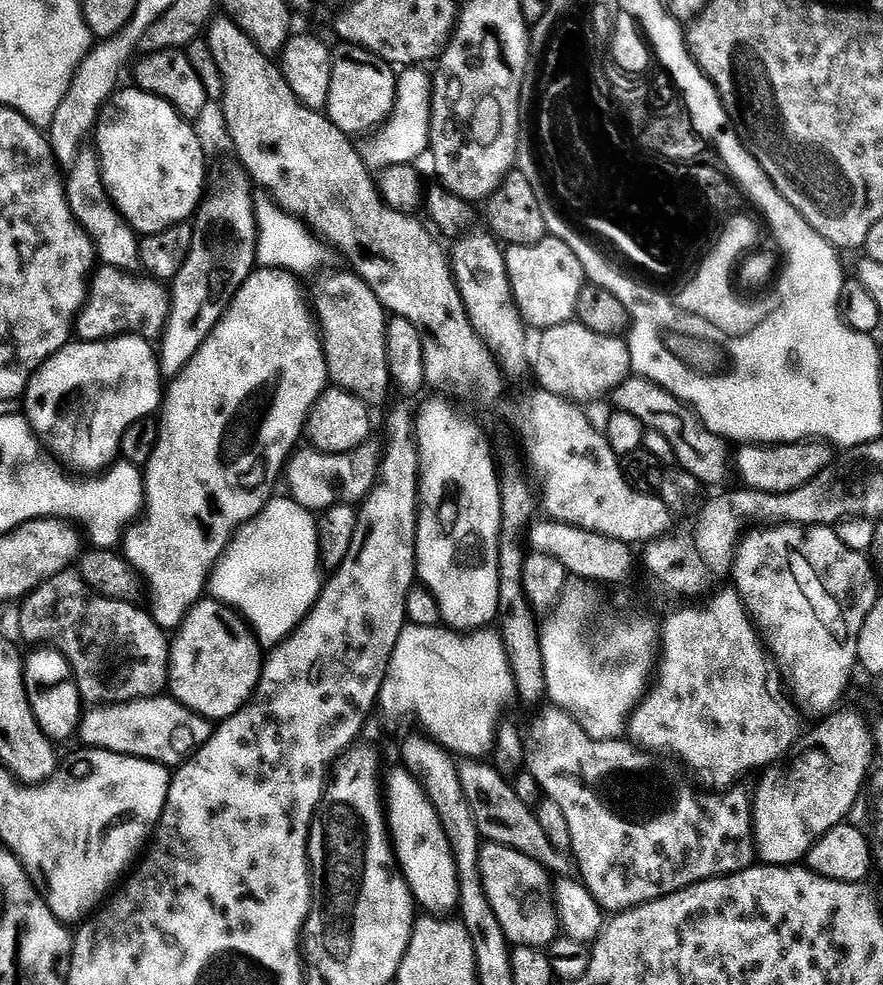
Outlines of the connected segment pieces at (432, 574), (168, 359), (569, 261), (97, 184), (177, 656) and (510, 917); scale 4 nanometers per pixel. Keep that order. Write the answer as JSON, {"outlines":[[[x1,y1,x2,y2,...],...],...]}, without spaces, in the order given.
{"outlines":[[[416,513,416,571,418,580,423,587,428,588,434,594,434,598,440,607,440,618,445,625,456,630,476,630,481,626,488,626,492,619,498,616,500,606,500,586,494,586,492,574,474,574,474,572,462,572,458,568,460,564,452,562,454,550,448,550,448,542,438,536,440,528,432,526,434,514,423,516]],[[235,159,224,160,207,169,206,195,200,202,200,207,194,216,192,229,192,245,190,254,178,270,176,279,171,281,170,299,172,309,168,315,168,323,162,329,164,345,159,345,158,359,160,362,160,375,171,378,177,375,194,358,194,354,206,342,209,335,206,322,200,322,200,326,194,326,194,318,200,312,204,298,206,298,206,286,208,286,208,274,214,268,228,266,236,268,236,282,246,282,246,278,252,275,257,267,256,241,256,202,254,199,254,181,244,168,244,165]],[[545,238,534,246,511,246,504,252,508,281,525,325,536,330,567,324,575,317,578,294,582,294,586,277,582,262,566,242]],[[89,150,77,158,72,173,67,173,66,191,72,219,79,222,86,235,92,239,92,247,96,250,99,263,108,264,104,266,120,274,139,273,141,266,138,233,128,225,109,196,108,187,104,185,104,173,100,170,100,158,95,151]],[[201,598,189,609,170,644,170,695,213,722,229,720,252,698,260,682,262,645,247,620,219,600]],[[485,843,480,850,480,877,486,898,509,945,547,949,561,935,554,892,548,889,549,869,533,857,506,845]]]}

